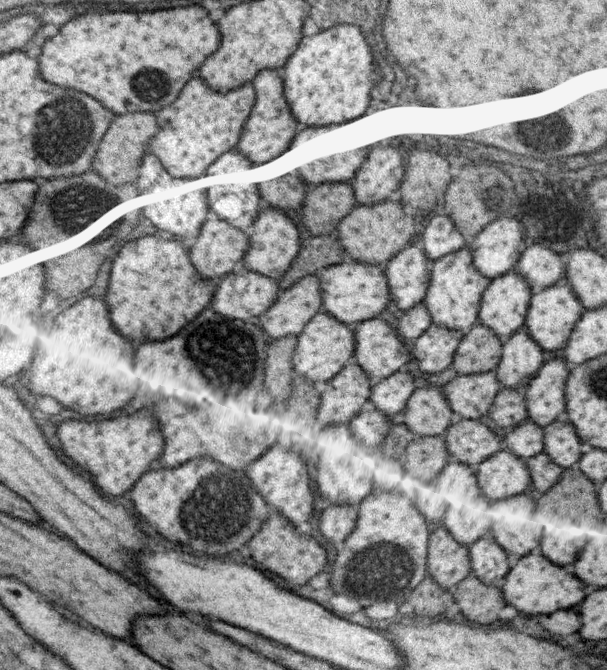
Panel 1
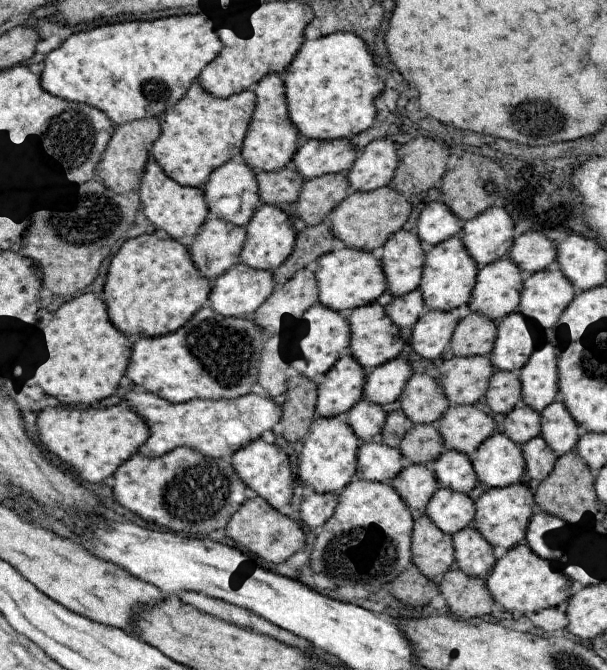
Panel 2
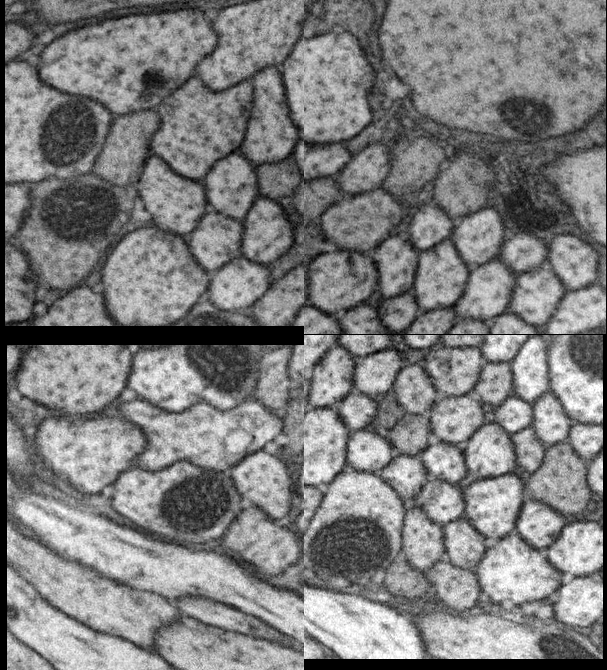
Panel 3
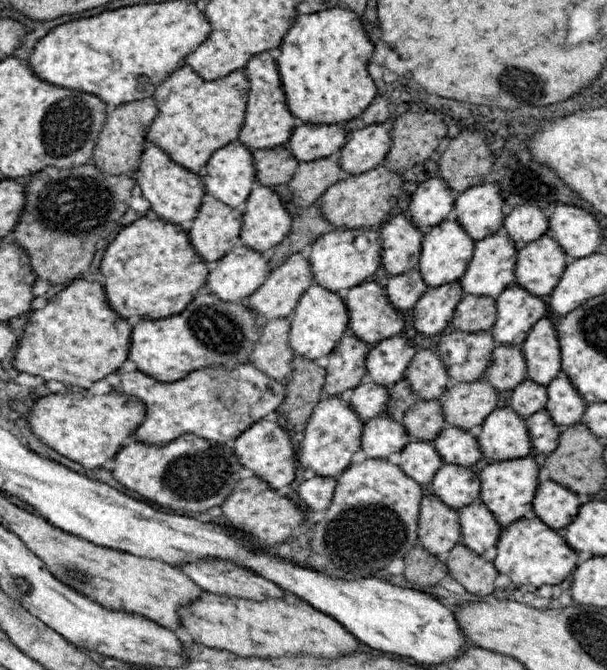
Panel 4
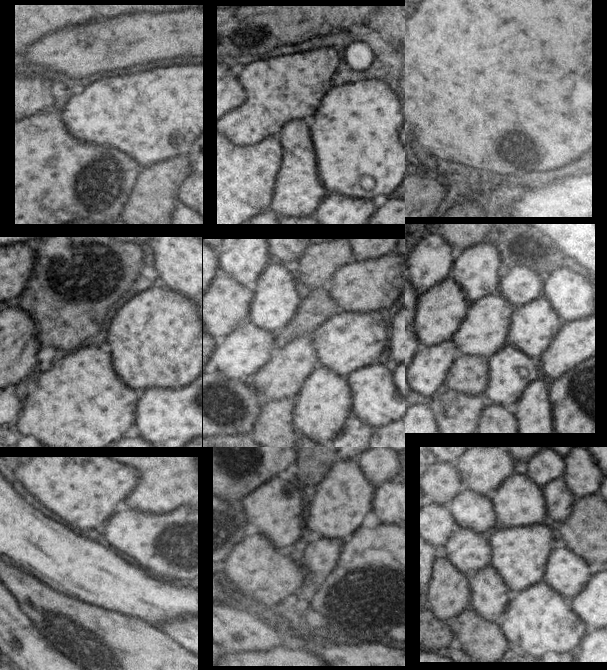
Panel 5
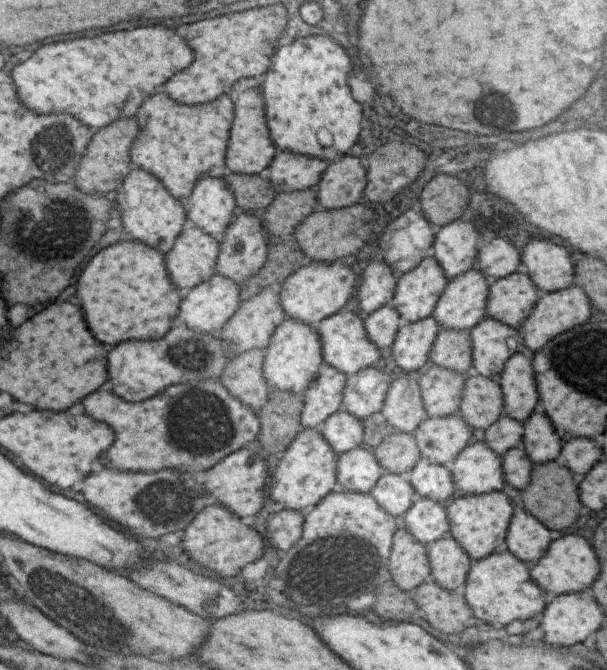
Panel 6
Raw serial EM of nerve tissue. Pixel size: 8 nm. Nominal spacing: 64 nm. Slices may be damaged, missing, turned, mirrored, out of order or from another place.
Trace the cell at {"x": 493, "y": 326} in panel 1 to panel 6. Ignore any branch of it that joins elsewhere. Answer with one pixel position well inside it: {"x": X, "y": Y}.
{"x": 461, "y": 306}

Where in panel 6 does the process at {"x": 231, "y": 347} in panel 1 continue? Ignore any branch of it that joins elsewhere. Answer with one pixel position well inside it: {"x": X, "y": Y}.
{"x": 138, "y": 370}

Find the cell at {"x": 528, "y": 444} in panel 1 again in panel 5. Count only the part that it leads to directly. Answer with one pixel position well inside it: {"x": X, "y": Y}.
{"x": 547, "y": 465}

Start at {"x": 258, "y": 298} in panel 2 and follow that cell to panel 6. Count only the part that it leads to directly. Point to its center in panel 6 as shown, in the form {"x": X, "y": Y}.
{"x": 207, "y": 308}

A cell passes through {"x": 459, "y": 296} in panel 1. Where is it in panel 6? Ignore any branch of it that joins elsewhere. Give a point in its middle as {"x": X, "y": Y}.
{"x": 416, "y": 294}

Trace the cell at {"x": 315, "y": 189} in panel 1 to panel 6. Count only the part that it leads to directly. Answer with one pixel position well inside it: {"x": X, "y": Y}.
{"x": 282, "y": 217}

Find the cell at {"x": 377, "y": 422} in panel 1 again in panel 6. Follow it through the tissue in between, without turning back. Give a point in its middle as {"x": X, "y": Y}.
{"x": 342, "y": 431}

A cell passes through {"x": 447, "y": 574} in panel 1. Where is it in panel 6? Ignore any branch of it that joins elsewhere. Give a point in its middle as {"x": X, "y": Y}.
{"x": 408, "y": 562}

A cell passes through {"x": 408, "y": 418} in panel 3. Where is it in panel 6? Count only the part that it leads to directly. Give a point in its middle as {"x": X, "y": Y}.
{"x": 398, "y": 453}

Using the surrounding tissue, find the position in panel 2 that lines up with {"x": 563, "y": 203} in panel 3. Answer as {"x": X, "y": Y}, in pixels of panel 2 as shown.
{"x": 564, "y": 204}

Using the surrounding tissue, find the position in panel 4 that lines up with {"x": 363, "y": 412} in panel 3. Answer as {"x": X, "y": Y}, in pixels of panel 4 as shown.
{"x": 381, "y": 397}

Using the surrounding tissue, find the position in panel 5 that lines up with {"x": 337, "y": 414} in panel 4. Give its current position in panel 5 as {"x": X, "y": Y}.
{"x": 354, "y": 474}

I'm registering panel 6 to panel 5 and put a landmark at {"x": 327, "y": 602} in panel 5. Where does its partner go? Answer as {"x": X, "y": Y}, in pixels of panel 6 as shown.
{"x": 298, "y": 569}

